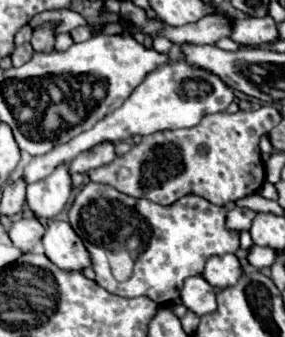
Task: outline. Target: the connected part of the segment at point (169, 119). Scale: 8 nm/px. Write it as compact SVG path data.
M168 62L154 72L150 72L144 82L130 94L130 98L112 114L102 118L94 128L82 132L80 136L72 138L70 142L56 146L52 152L44 156L36 156L26 168L22 178L26 182L42 180L46 178L58 164L74 160L80 152L90 150L92 146L100 142L120 142L126 138L132 138L136 134L146 136L158 130L176 130L176 128L192 128L196 126L206 114L222 112L228 108L228 104L234 100L234 92L222 84L216 76L210 76L210 72L198 72L196 68L186 68L186 64L180 62Z

